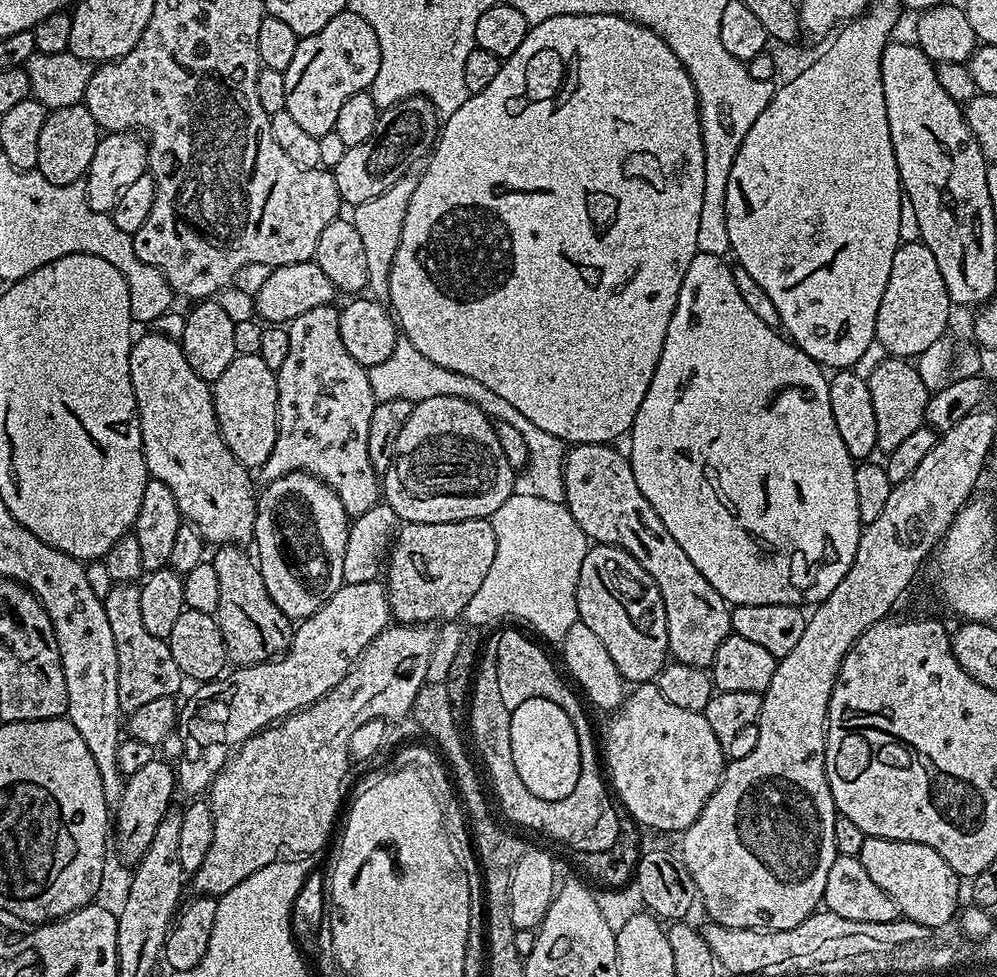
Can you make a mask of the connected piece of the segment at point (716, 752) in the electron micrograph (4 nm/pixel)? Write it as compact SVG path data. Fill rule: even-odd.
M645 681L634 691L613 715L606 736L604 760L613 791L642 825L682 834L719 786L726 754L703 711L668 702L655 681Z

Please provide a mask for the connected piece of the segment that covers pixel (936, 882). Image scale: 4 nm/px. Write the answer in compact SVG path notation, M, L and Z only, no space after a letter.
M870 836L862 842L858 859L866 874L870 874L870 878L874 878L874 882L878 882L878 886L882 886L884 893L895 902L903 919L939 930L944 928L943 924L951 920L953 923L958 912L956 903L960 900L962 880L938 850L930 850L930 846L918 842Z

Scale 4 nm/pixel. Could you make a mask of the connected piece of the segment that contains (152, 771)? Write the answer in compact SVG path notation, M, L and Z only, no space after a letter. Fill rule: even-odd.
M153 758L146 766L142 766L135 772L127 776L124 782L124 795L118 801L118 807L115 809L114 816L120 819L120 833L115 833L114 844L120 847L120 852L126 859L131 862L138 862L146 854L146 850L150 846L150 842L154 838L154 830L158 830L158 822L162 822L162 818L168 815L173 807L172 795L178 792L178 776L172 773L172 768L166 761L160 758Z

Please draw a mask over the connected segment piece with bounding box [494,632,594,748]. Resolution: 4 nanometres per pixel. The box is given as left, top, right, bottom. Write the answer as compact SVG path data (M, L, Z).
M504 632L494 641L498 691L502 694L502 702L508 708L514 709L522 706L522 702L526 702L530 698L546 698L550 702L562 706L562 710L566 710L570 722L576 724L578 746L581 748L584 744L588 744L588 736L594 731L594 725L588 721L588 716L584 713L585 705L582 703L581 697L574 691L573 685L562 675L561 669L559 667L556 669L552 665L551 658L535 644L537 641L531 635L529 636L523 636L520 632Z

